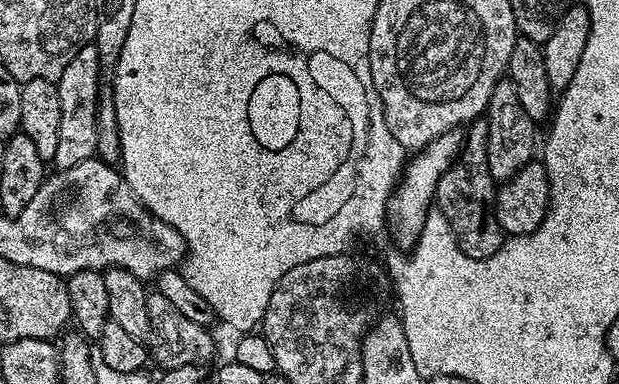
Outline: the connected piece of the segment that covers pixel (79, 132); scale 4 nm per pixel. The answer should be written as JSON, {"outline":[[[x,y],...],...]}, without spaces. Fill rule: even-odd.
{"outline":[[[95,45],[78,49],[70,65],[62,69],[59,79],[55,80],[58,89],[58,101],[62,101],[62,126],[58,129],[58,149],[51,162],[59,169],[70,169],[82,165],[82,161],[96,155],[98,127],[96,125],[96,108],[102,98],[100,92],[100,50]]]}

